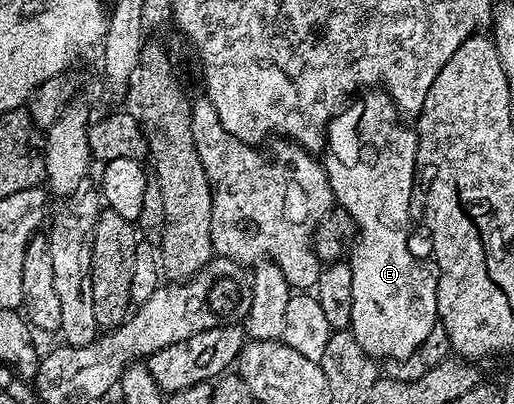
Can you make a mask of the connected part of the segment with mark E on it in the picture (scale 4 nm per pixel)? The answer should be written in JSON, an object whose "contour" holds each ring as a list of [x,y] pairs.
{"contour":[[[368,91],[371,92],[364,97],[363,103],[352,102],[344,106],[332,119],[329,131],[331,159],[324,158],[322,165],[336,204],[347,210],[357,228],[349,251],[353,273],[349,330],[357,337],[357,345],[361,345],[372,359],[386,361],[416,354],[433,325],[438,323],[439,276],[411,252],[407,244],[407,227],[403,224],[411,219],[413,196],[417,191],[415,162],[419,136],[416,128],[402,123],[401,112],[386,91]]]}

